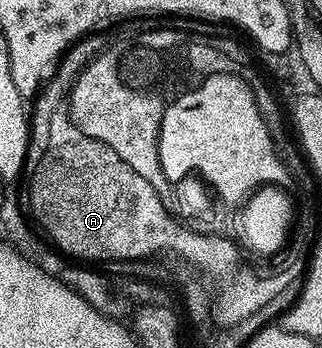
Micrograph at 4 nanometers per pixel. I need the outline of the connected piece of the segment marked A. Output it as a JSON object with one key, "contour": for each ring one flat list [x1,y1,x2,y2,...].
{"contour":[[93,32,83,38,79,38,69,48,56,64,52,77,43,83,42,89,34,99,34,105,30,110,30,141,28,143,27,158,32,161,32,210,36,210,36,218,52,230,52,235,47,239,59,253,69,254,72,260,79,260,84,264,96,264,94,262,132,262,136,257,156,258,159,250,180,250,180,254,188,254,192,262,198,263,200,270,212,273,214,280,211,285,217,290,216,299,210,306,210,313,220,317,220,322,236,322,236,318,244,318,244,314,252,314,260,302,268,302,276,290,284,290,284,282,292,278,294,268,284,270,284,274,276,274,276,278,252,278,248,270,240,267,236,262,236,250,232,250,231,237,225,242,219,242,217,238,192,238,184,226,174,230,176,238,168,238,170,234,169,224,164,217,164,210,158,204,144,206,143,185,138,183,137,171,130,168,130,164,120,162,112,150,104,150,98,142,88,141,76,130,68,130,64,126,64,114,56,114,60,110,60,98,64,98,64,90,68,90,72,78,76,78,76,70,87,68,96,57,106,49,106,41,100,32]]}

